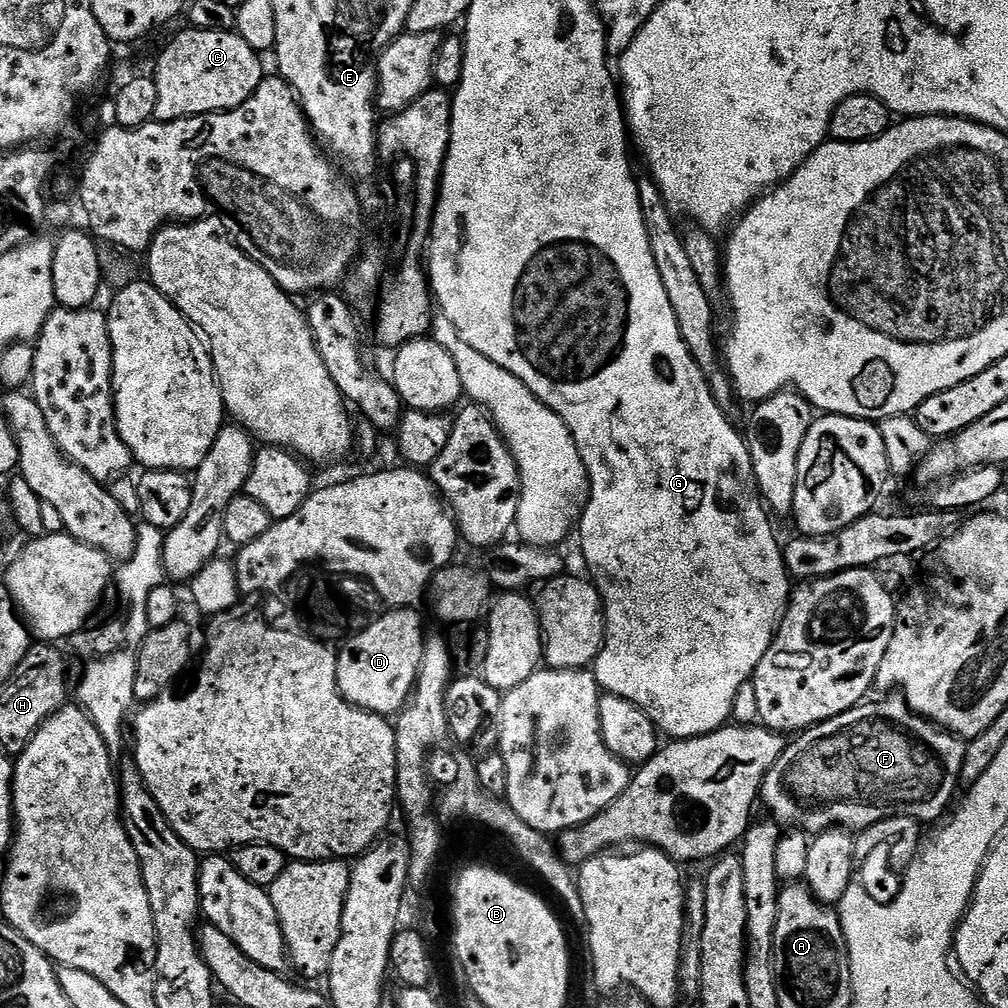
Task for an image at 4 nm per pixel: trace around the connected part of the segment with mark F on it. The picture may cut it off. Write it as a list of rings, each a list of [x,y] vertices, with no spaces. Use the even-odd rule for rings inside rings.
[[[899,695],[889,696],[892,696],[889,700],[880,700],[877,704],[861,702],[834,718],[806,728],[793,739],[796,740],[793,744],[791,741],[785,747],[760,788],[760,800],[777,825],[795,826],[809,834],[819,834],[837,826],[863,830],[891,816],[909,816],[912,820],[927,822],[949,811],[960,781],[965,741],[913,712]]]

